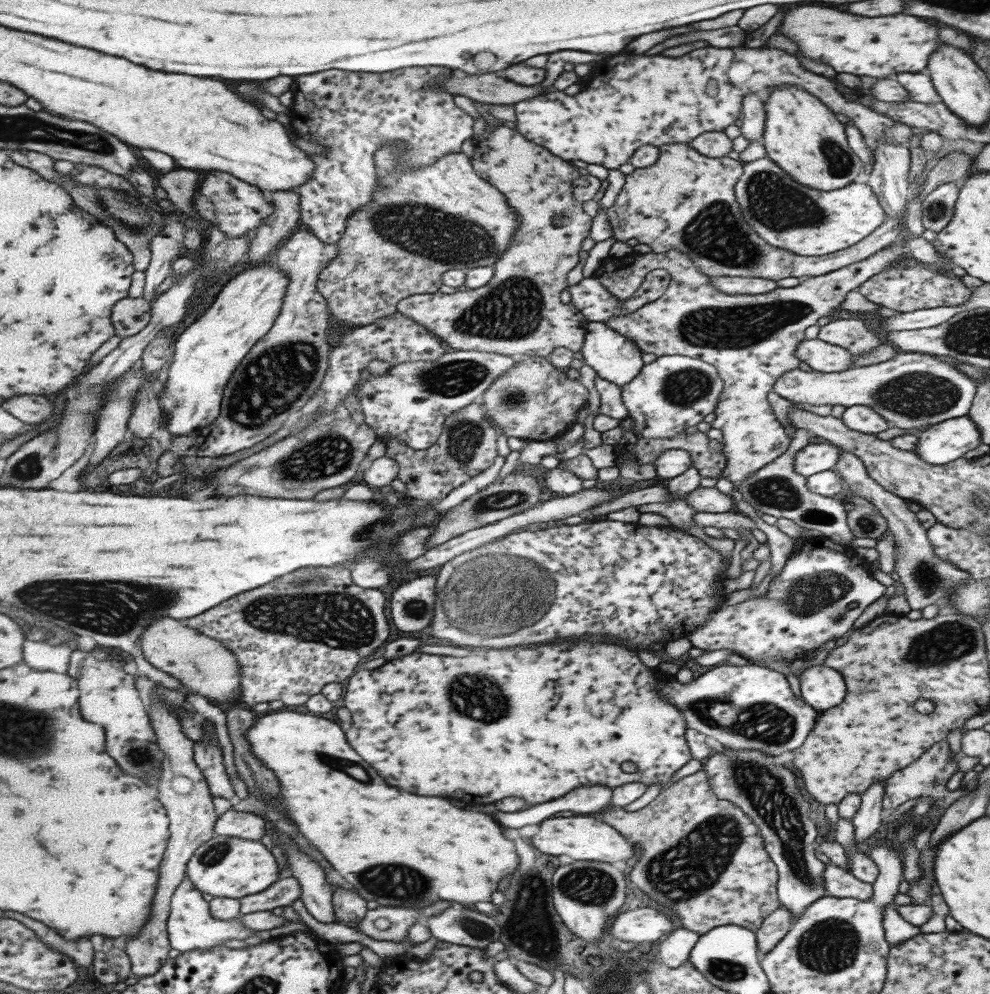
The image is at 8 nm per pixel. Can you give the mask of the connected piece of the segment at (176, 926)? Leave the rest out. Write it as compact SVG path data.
M188 883L182 885L176 893L172 896L172 910L168 922L168 933L172 947L175 950L198 951L199 949L209 950L213 947L218 947L225 942L225 940L245 940L251 936L257 936L257 930L247 928L243 924L243 915L235 917L231 920L219 920L213 917L210 910L210 902L203 898L203 894L196 887Z

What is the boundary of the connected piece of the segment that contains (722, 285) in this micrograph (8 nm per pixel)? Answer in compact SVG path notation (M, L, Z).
M740 276L711 277L710 285L730 295L759 295L777 288L774 280Z

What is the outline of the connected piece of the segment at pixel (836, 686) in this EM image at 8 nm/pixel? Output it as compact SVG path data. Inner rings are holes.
M823 665L803 668L798 681L801 698L818 712L837 706L846 691L839 672Z

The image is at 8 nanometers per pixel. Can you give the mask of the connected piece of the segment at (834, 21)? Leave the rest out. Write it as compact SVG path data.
M797 6L797 8L791 8L783 14L783 20L777 26L777 30L779 30L777 34L789 36L789 40L798 45L801 57L811 58L817 64L819 62L827 64L836 73L846 72L847 74L874 79L892 77L900 72L924 72L929 55L941 44L937 34L939 26L929 26L915 16L893 14L893 16L865 18L865 16L847 14L847 12L837 10L837 8L827 8L827 6Z

